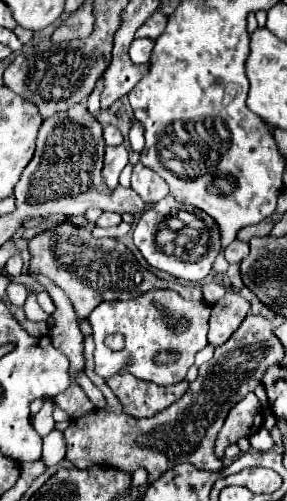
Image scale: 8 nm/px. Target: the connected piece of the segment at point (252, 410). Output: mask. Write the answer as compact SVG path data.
M249 393L245 399L241 399L227 415L225 425L217 433L215 441L215 453L217 457L223 457L223 451L227 445L237 443L241 437L249 437L257 433L263 427L263 413L261 405L255 397L255 393Z

